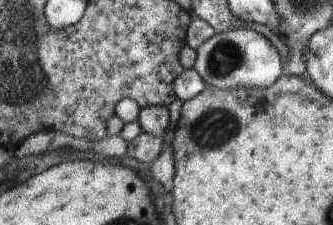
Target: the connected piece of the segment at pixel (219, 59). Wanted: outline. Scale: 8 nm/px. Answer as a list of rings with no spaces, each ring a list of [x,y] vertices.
[[[248,28],[215,32],[196,51],[194,70],[207,85],[219,89],[266,88],[285,72],[276,47],[264,35]]]

